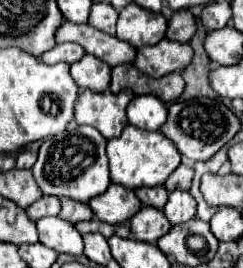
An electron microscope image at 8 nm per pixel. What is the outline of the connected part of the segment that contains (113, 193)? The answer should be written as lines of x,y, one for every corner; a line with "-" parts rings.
109,185
107,193
89,201
89,207
99,221
119,225
123,221
129,221
139,211
141,201
131,189
125,189
121,185

